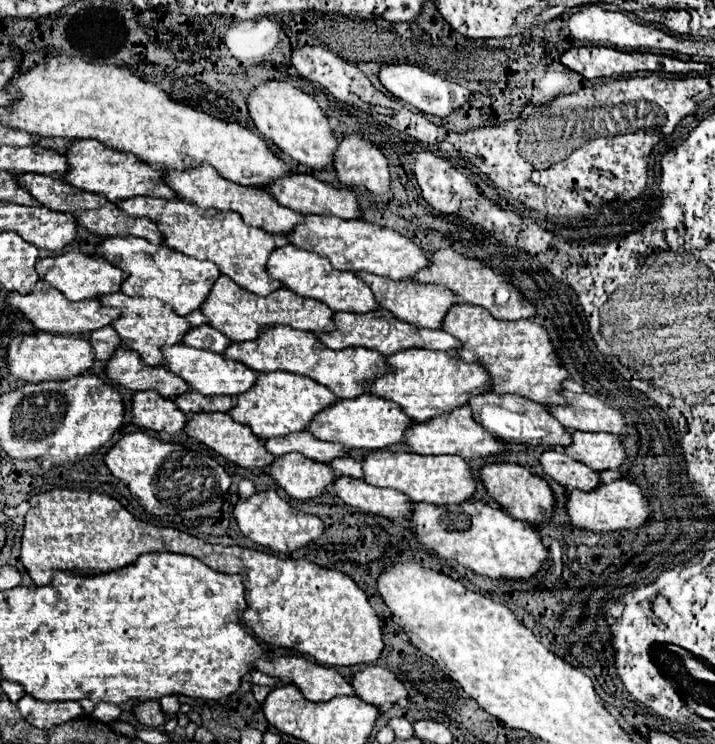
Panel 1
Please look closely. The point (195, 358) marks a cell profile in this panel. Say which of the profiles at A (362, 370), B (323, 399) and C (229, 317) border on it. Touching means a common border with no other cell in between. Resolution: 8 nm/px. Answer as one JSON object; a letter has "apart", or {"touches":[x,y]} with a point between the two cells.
{"A":{"touches":[241,362]},"B":{"touches":[250,388]},"C":"apart"}

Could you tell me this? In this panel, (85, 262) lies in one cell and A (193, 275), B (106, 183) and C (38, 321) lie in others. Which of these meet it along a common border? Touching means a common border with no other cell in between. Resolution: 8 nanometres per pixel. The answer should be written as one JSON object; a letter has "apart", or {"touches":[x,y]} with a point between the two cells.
{"A":{"touches":[115,265]},"B":"apart","C":{"touches":[62,292]}}

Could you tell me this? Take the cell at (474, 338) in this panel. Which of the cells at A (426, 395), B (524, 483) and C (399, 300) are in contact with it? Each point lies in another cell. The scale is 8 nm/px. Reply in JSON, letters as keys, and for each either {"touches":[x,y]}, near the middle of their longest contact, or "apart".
{"A":{"touches":[476,363]},"B":"apart","C":{"touches":[447,313]}}

